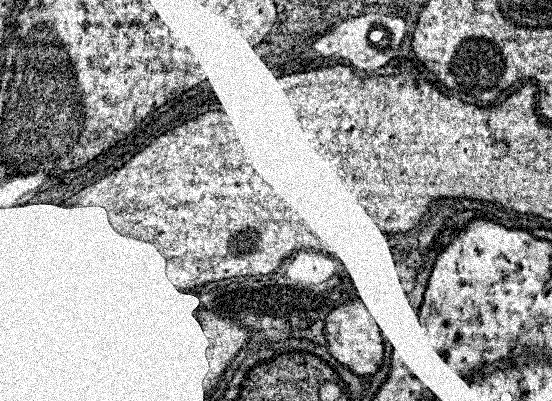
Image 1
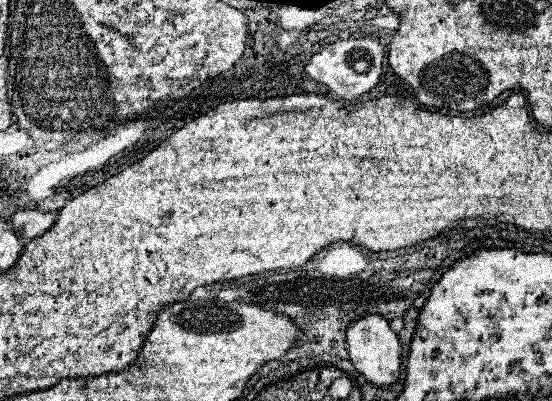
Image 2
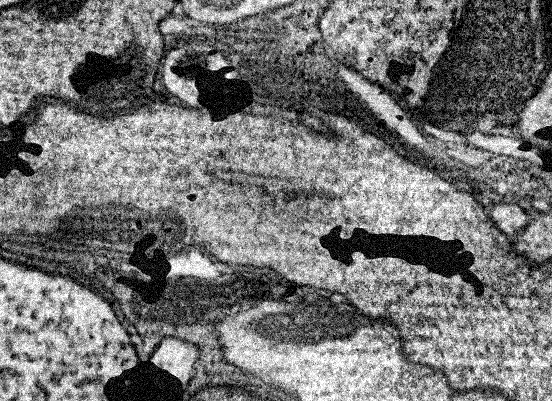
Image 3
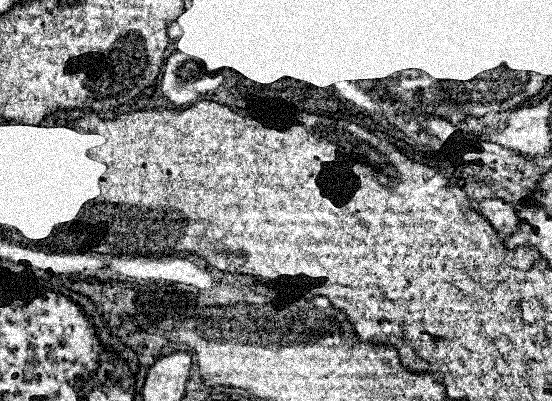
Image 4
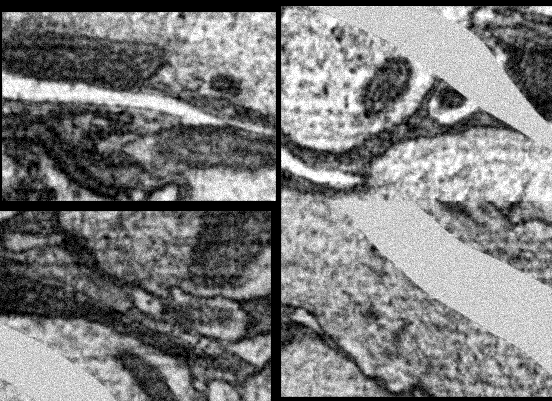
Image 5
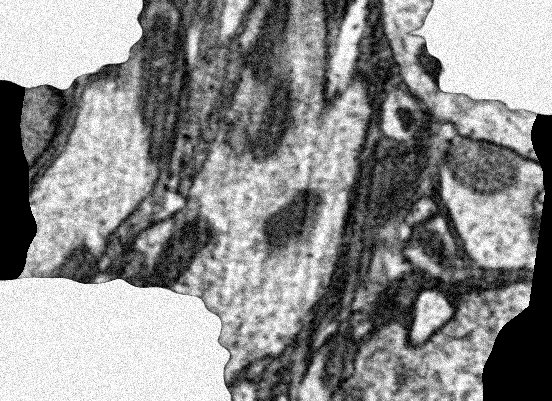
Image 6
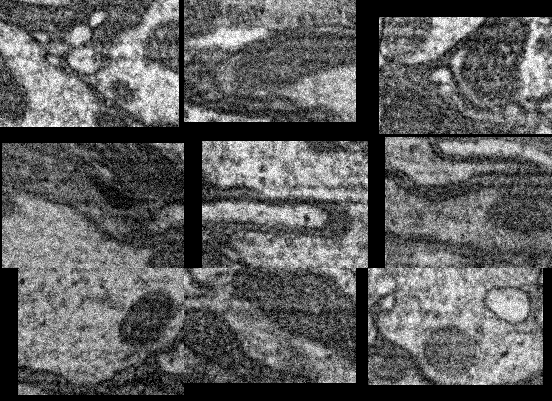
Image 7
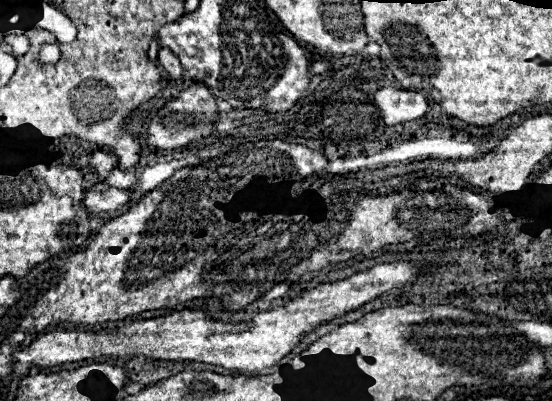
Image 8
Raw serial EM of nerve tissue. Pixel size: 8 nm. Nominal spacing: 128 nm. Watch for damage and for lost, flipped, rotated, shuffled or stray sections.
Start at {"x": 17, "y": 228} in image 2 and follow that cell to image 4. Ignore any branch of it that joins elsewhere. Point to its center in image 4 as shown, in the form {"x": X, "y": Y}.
{"x": 505, "y": 219}

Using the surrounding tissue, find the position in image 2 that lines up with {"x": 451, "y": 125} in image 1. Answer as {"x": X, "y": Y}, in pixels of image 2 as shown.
{"x": 441, "y": 132}

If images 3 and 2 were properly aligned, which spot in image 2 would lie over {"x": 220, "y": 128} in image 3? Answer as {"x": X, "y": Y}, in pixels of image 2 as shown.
{"x": 331, "y": 128}

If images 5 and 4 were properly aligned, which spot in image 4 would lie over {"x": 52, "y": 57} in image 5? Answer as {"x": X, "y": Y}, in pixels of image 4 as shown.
{"x": 62, "y": 230}

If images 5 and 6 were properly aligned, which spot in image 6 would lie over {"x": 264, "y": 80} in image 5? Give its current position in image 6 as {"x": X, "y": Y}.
{"x": 226, "y": 192}

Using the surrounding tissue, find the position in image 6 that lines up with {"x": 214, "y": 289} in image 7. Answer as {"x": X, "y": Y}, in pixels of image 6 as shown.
{"x": 309, "y": 155}

